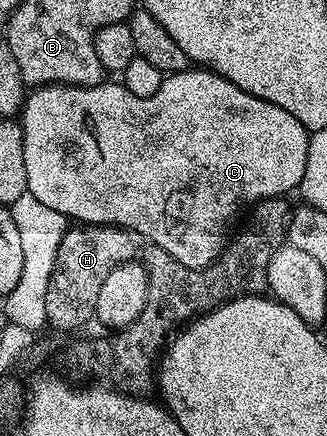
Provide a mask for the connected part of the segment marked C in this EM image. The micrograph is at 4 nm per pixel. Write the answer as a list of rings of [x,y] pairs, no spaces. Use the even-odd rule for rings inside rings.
[[[189,68],[167,75],[158,92],[149,98],[134,96],[125,85],[116,82],[105,80],[98,86],[42,86],[33,89],[24,99],[22,129],[27,193],[34,195],[41,204],[54,208],[54,212],[62,212],[65,218],[80,224],[123,226],[125,230],[135,230],[141,239],[174,256],[178,264],[186,264],[186,268],[191,270],[204,270],[207,266],[213,266],[224,253],[225,246],[237,229],[236,221],[239,220],[240,213],[242,218],[245,211],[256,203],[267,198],[291,195],[291,190],[293,193],[299,187],[302,172],[306,172],[309,131],[298,120],[294,120],[286,108],[278,108],[278,104],[270,104],[258,96],[250,96],[250,92],[242,92],[242,88],[230,84],[230,80],[207,68]]]

